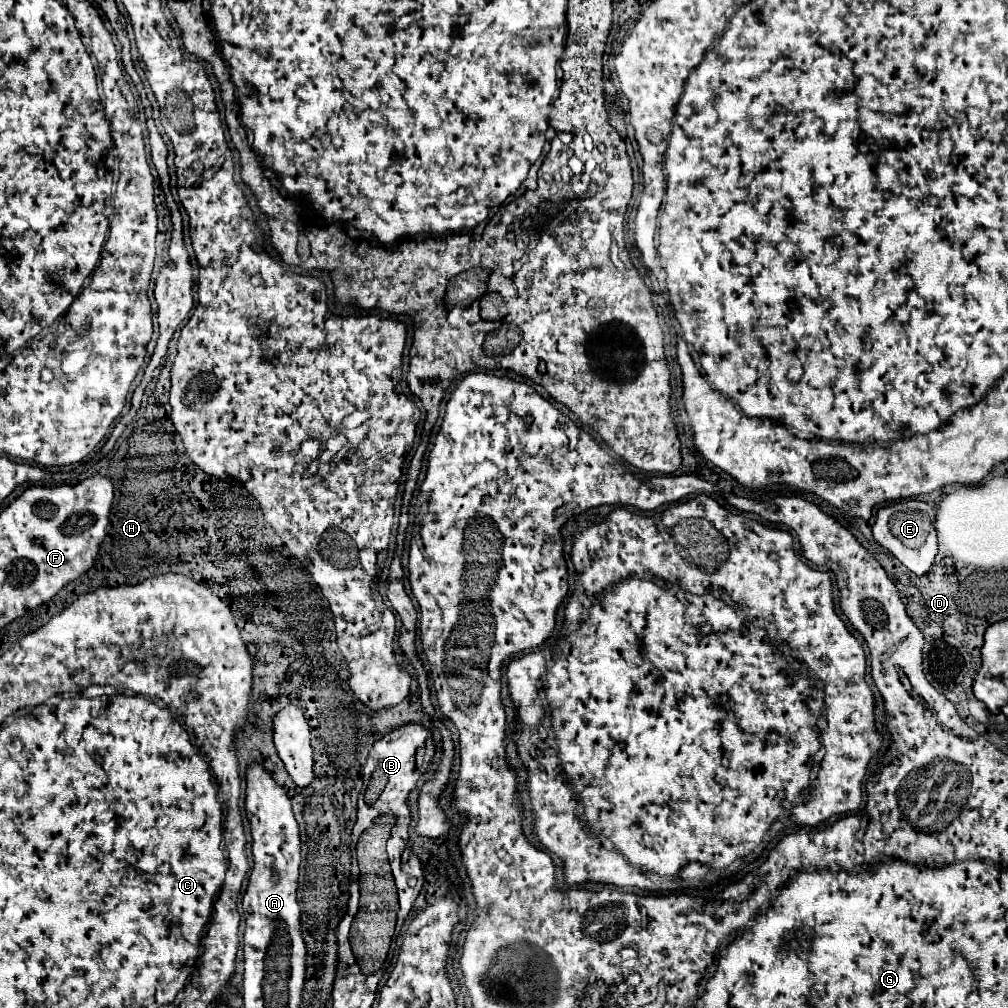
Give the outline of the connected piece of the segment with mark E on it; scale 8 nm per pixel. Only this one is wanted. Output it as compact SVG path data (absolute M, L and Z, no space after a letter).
M902 500L892 506L884 506L876 514L876 522L872 526L874 540L890 550L910 572L922 576L930 570L936 554L936 530L934 530L934 508L922 500Z

